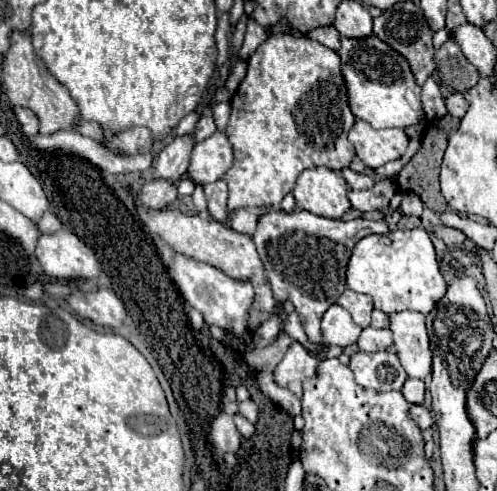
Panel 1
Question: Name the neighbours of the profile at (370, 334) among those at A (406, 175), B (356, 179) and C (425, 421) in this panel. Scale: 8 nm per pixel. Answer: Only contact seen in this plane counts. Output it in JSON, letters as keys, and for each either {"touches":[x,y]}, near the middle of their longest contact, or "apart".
{"A":"apart","B":"apart","C":"apart"}

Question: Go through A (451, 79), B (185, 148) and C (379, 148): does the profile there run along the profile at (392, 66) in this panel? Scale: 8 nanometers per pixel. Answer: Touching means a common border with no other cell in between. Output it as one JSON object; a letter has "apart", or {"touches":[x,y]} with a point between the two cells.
{"A":"apart","B":"apart","C":{"touches":[377,128]}}

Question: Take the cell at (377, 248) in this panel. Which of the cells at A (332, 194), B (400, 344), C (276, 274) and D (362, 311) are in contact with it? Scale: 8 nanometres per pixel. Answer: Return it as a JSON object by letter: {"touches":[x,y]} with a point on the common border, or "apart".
{"A":"apart","B":{"touches":[410,310]},"C":{"touches":[352,251]},"D":{"touches":[362,293]}}

